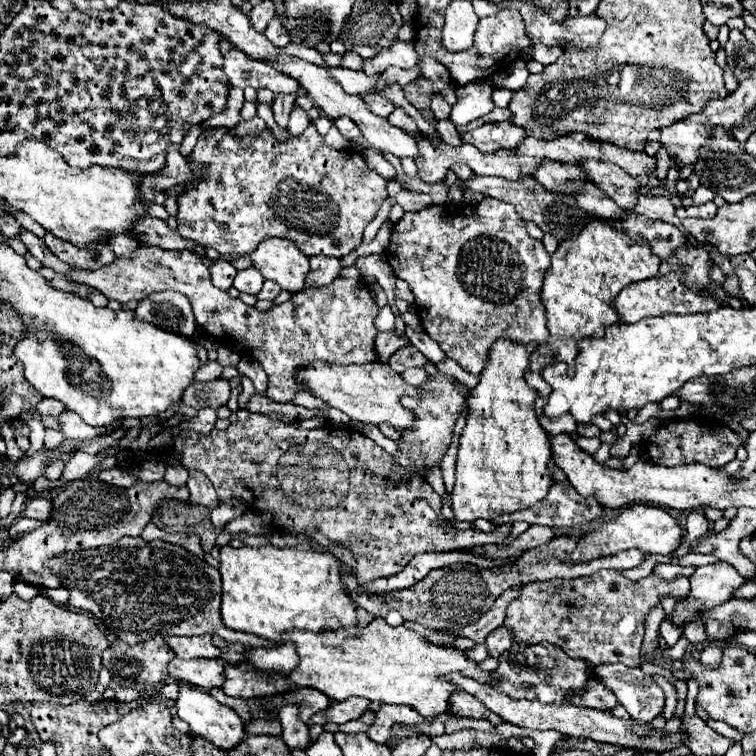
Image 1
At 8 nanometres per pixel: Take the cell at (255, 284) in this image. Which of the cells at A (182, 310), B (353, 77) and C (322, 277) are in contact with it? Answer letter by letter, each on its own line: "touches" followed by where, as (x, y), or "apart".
A: apart
B: apart
C: apart

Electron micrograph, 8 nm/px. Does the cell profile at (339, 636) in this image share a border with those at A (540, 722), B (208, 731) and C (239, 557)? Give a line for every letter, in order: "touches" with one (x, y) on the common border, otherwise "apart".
A: touches (464, 675)
B: apart
C: touches (315, 631)

